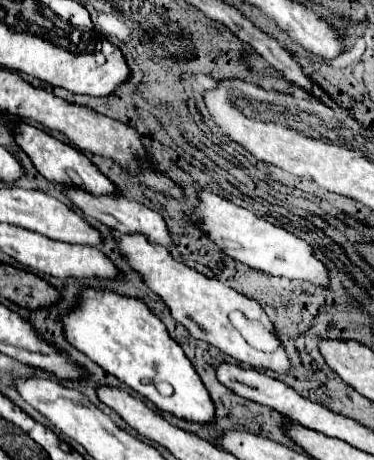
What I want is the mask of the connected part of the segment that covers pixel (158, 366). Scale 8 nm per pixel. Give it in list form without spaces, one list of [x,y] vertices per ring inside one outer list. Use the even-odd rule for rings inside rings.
[[[85,287],[79,293],[77,305],[61,317],[61,323],[67,343],[83,351],[107,373],[127,383],[133,391],[151,399],[157,409],[195,423],[213,419],[215,407],[201,377],[183,349],[169,337],[163,321],[143,301],[113,291]]]

